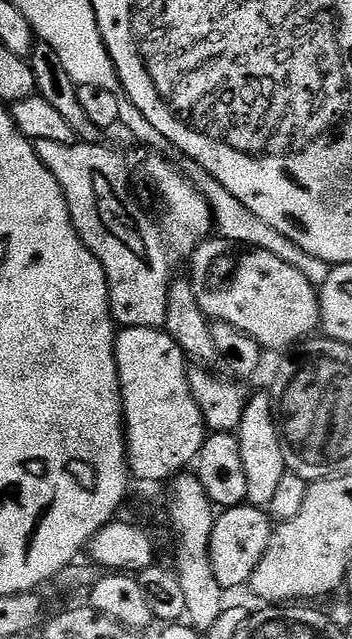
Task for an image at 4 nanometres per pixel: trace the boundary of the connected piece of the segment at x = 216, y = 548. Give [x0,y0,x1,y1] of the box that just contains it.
[209,502,274,590]

